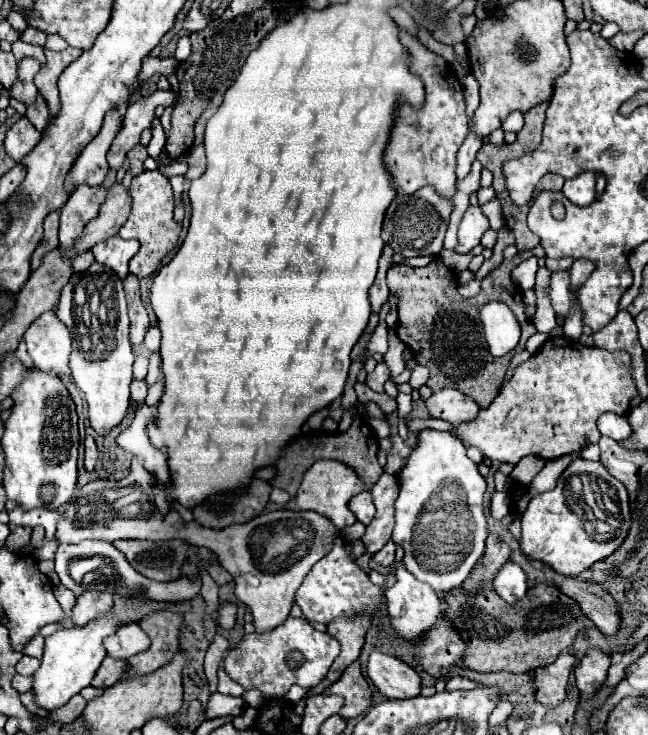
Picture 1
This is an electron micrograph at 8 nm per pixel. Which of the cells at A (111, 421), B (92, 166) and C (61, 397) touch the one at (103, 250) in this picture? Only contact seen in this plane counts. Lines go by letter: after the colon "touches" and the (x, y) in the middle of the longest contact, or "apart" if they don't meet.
A: touches (109, 268)
B: apart
C: apart

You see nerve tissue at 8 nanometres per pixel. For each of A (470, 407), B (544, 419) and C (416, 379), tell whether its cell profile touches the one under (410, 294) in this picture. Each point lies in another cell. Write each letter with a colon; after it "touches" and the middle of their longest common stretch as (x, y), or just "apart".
A: touches (463, 393)
B: touches (494, 397)
C: touches (428, 370)

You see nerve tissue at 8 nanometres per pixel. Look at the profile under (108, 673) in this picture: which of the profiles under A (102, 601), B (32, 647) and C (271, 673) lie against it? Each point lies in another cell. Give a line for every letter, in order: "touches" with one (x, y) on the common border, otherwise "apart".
A: apart
B: apart
C: apart

